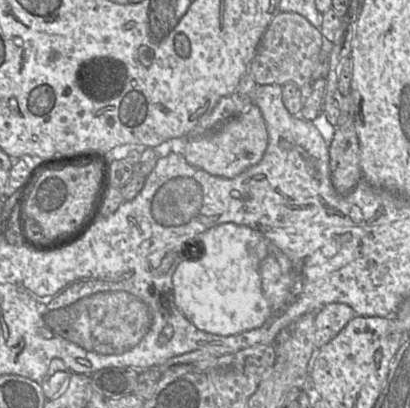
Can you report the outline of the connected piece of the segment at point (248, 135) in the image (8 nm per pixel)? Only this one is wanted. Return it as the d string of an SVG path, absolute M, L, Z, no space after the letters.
M251 105L212 133L199 139L189 140L183 155L193 167L214 176L234 178L257 164L264 156L267 146L268 131L265 120L259 107Z

